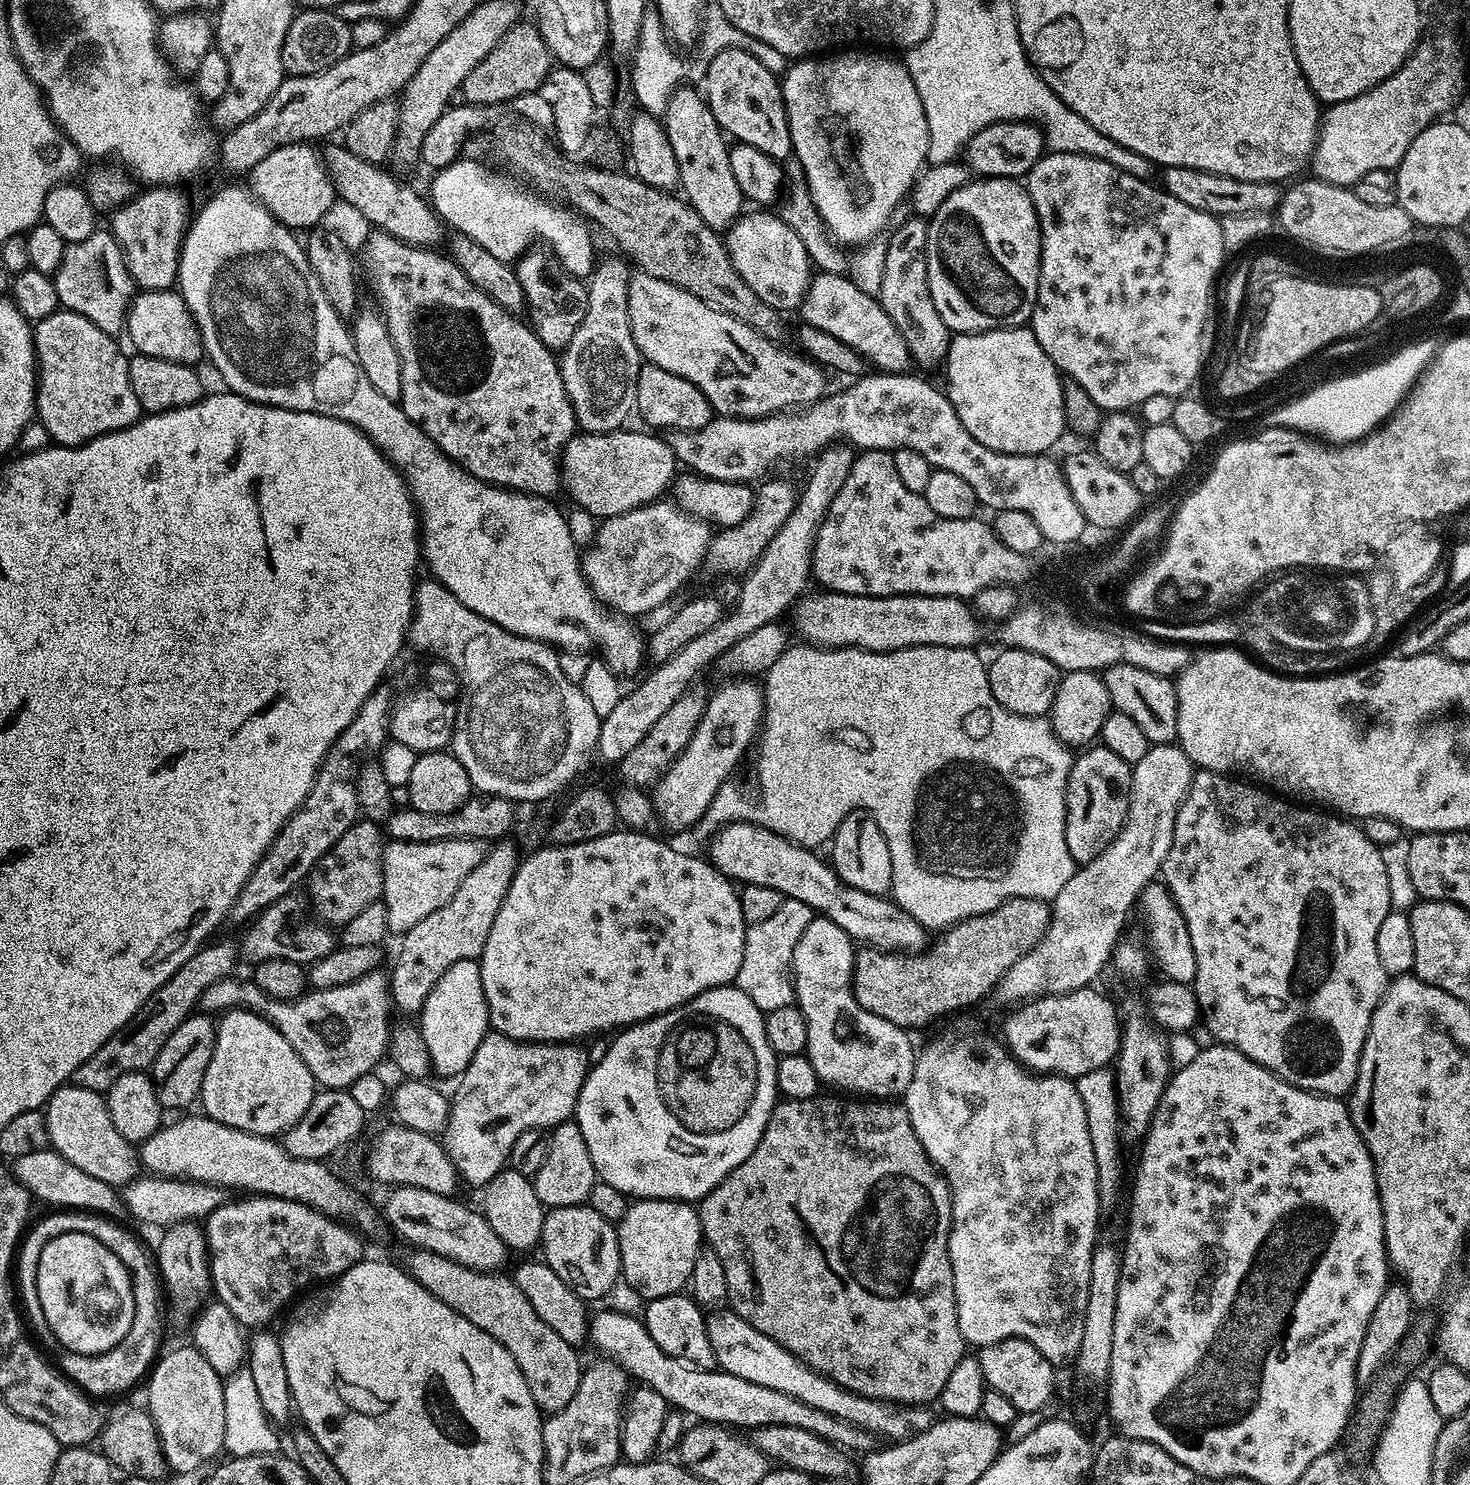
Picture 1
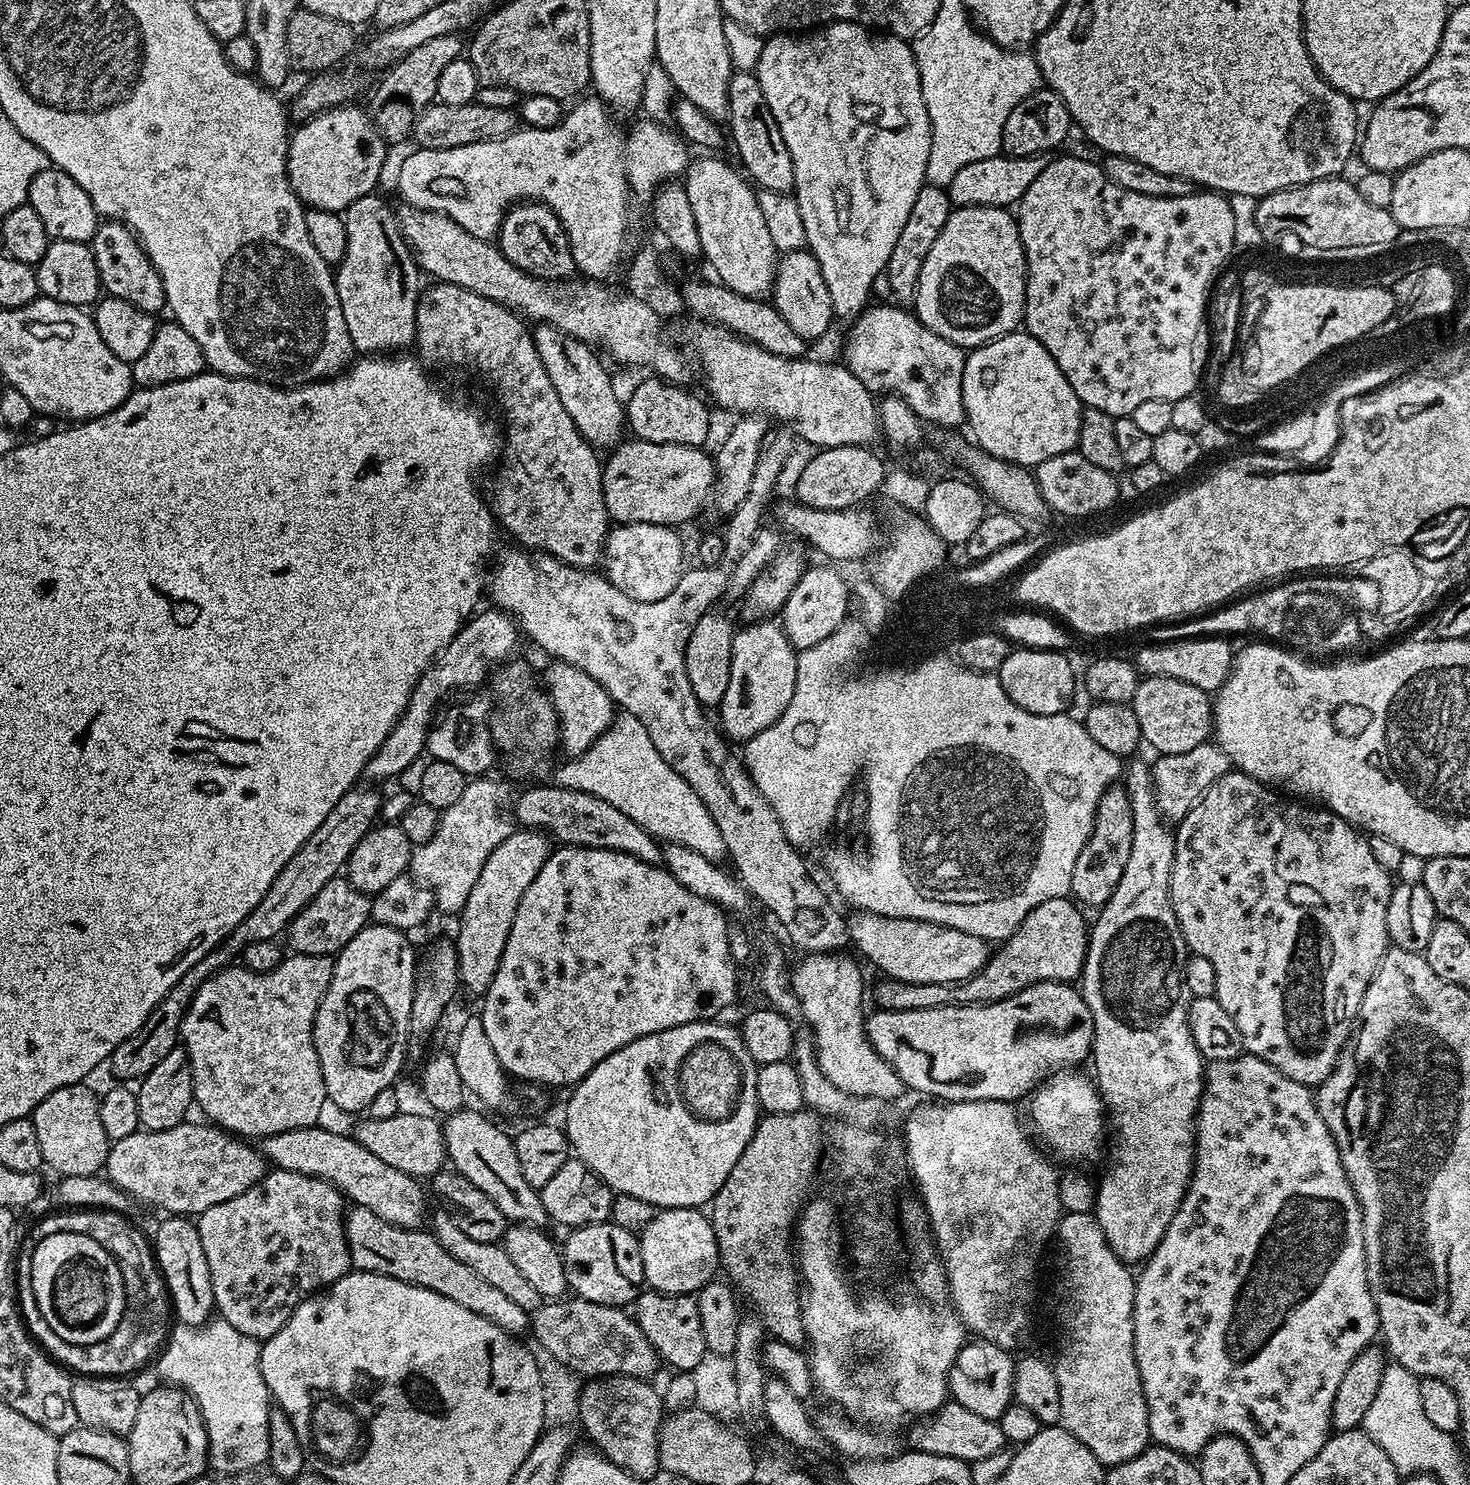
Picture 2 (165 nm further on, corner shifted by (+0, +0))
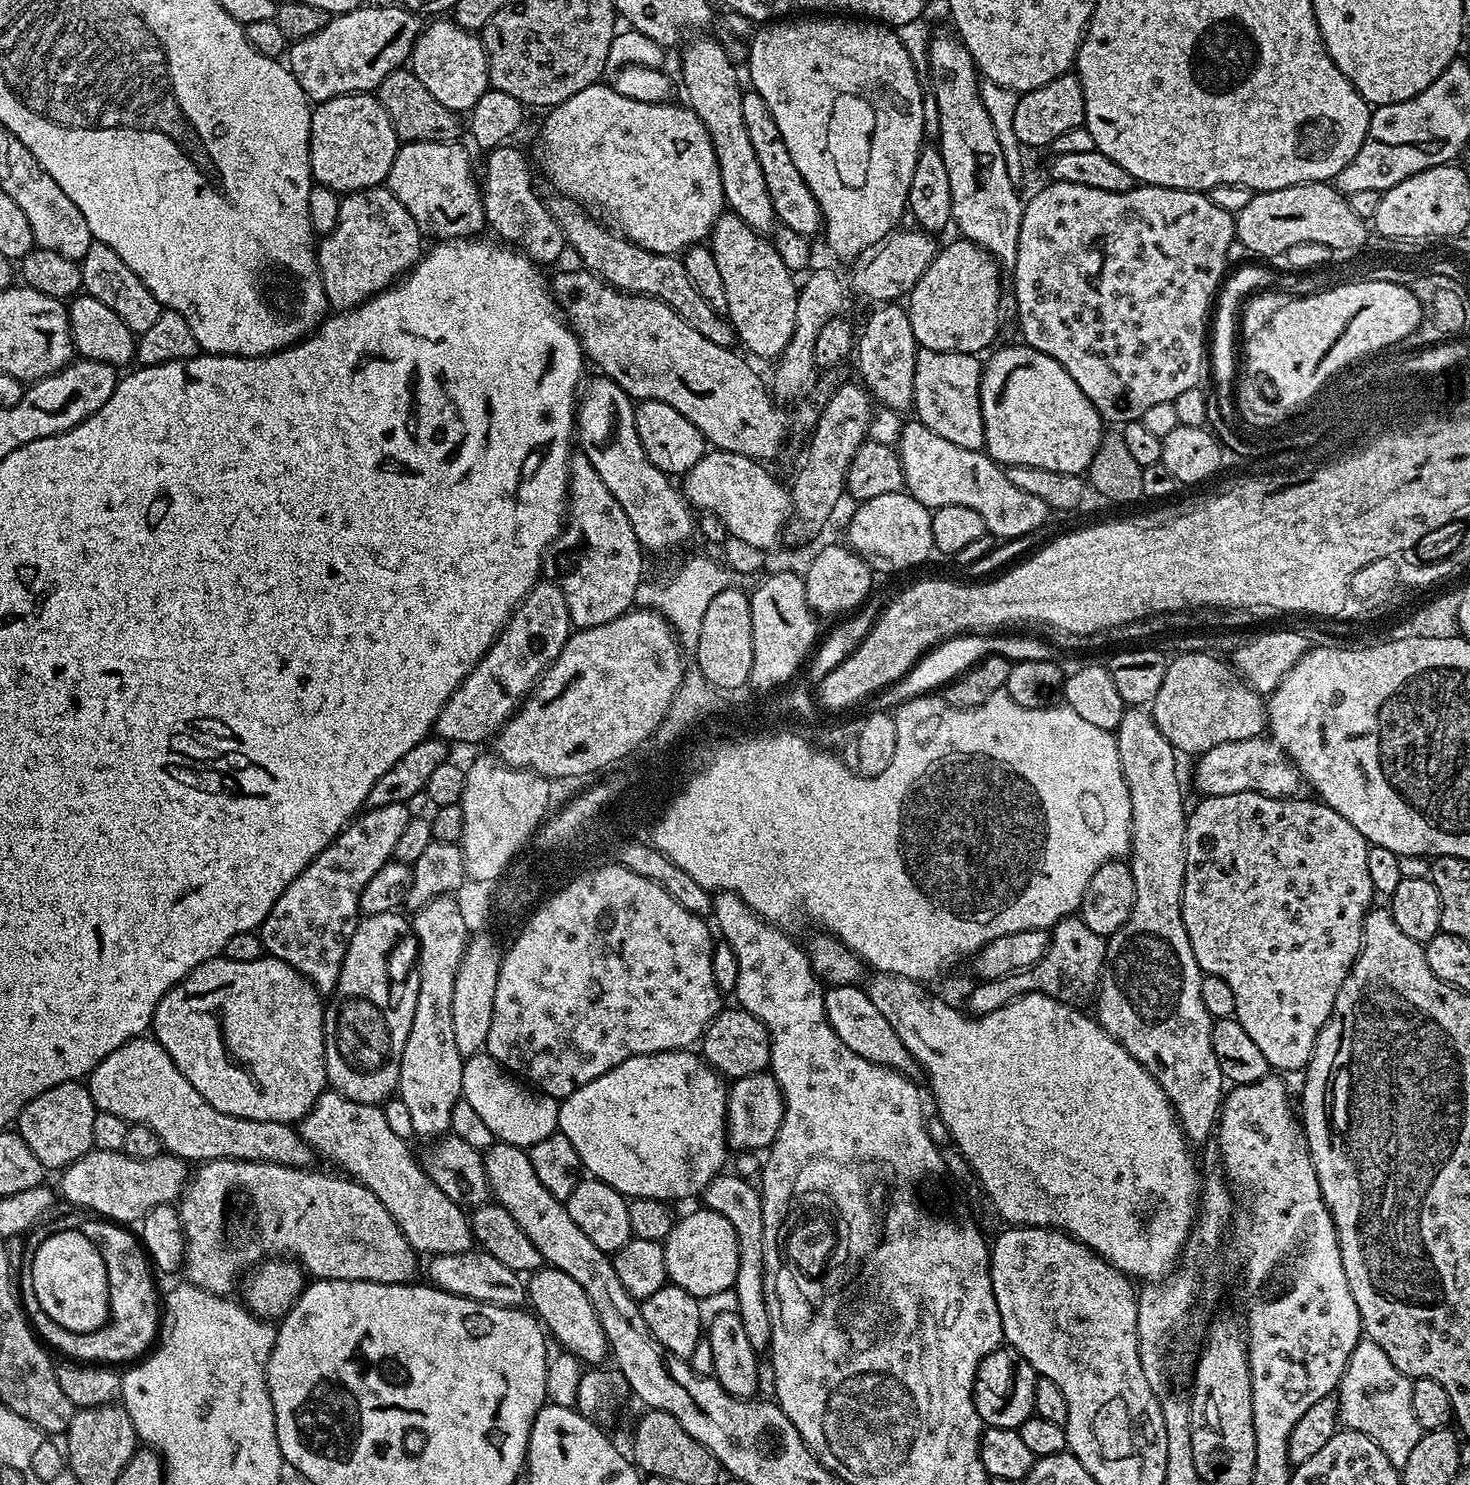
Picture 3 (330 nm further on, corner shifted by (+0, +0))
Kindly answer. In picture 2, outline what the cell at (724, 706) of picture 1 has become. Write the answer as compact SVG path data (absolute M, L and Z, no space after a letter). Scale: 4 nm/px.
M765 618L745 623L745 628L737 627L732 634L732 657L730 658L730 682L726 686L726 694L718 706L720 712L719 727L729 741L747 742L755 735L762 734L767 727L778 722L783 711L790 705L794 695L795 668L797 649L788 641L788 635L775 619Z

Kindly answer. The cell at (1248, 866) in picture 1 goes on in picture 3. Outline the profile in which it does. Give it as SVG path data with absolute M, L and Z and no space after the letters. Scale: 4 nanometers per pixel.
M1260 792L1204 796L1201 804L1193 812L1191 809L1187 813L1188 833L1184 843L1186 874L1180 903L1186 934L1190 938L1190 946L1194 950L1194 958L1198 962L1201 973L1222 978L1222 982L1226 982L1234 990L1236 999L1234 1019L1246 1030L1246 1034L1250 1034L1250 1038L1254 1038L1269 1067L1281 1073L1296 1071L1299 1073L1307 1068L1312 1052L1316 1048L1318 1034L1324 1030L1324 1023L1332 1013L1338 990L1344 979L1348 977L1352 963L1358 958L1362 948L1362 926L1373 907L1372 896L1377 895L1367 862L1370 847L1368 840L1362 834L1358 834L1358 830L1354 830L1354 826L1350 826L1350 822L1346 822L1346 818L1342 818L1342 814L1338 814L1338 810L1334 810L1329 804L1316 798L1296 799L1264 796Z

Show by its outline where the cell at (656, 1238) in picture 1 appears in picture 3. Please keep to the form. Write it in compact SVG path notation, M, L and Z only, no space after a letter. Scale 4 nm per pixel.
M703 1206L697 1208L697 1212L681 1215L662 1242L669 1281L697 1298L731 1293L738 1278L738 1234L722 1214Z

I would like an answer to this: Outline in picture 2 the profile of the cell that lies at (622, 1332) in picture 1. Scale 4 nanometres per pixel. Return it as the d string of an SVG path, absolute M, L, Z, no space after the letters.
M556 1298L551 1302L541 1303L530 1314L530 1332L534 1334L541 1348L545 1348L558 1358L566 1367L570 1367L584 1378L595 1378L597 1376L639 1376L641 1378L652 1378L656 1367L661 1367L662 1361L656 1351L650 1346L646 1334L638 1327L631 1315L627 1316L624 1308L611 1308L598 1302L590 1302L579 1298Z

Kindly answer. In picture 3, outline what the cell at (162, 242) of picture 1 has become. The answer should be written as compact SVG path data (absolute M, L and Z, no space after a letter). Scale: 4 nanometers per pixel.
M92 243L90 250L86 250L83 260L79 261L79 265L83 291L98 298L98 302L103 302L105 306L110 306L110 310L114 310L114 314L118 314L118 318L122 318L122 322L130 326L133 334L150 330L150 326L158 322L162 311L158 298L154 298L154 294L146 290L142 278L138 278L138 274L134 274L134 270L130 270L130 266L126 266L126 262L122 262L122 258L118 258L118 254L110 250L110 246Z

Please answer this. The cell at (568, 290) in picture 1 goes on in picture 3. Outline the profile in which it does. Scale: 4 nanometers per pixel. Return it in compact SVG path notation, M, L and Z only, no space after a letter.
M499 146L487 153L488 161L482 172L482 195L484 197L484 222L497 232L501 241L515 246L537 265L552 264L563 252L566 241L558 222L550 214L545 197L536 193L532 185L532 172L524 156L516 148Z

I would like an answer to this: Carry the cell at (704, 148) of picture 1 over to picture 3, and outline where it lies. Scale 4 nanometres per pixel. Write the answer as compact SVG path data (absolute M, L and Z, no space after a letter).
M727 210L714 222L710 249L726 292L726 319L736 331L737 341L744 343L754 355L768 362L775 361L782 350L786 350L790 334L794 334L794 318L798 314L798 284L792 281L794 272L779 257L771 239L746 226L738 214Z

